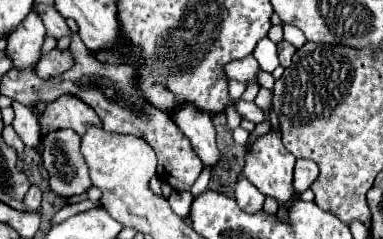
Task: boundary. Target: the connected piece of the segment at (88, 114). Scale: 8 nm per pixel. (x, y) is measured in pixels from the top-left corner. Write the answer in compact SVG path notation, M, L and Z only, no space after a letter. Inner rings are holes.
M64 94L48 104L40 120L42 134L56 128L72 128L82 136L92 124L100 124L100 116L94 112L92 106L88 106L74 94Z

